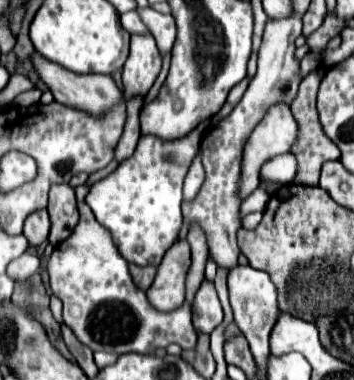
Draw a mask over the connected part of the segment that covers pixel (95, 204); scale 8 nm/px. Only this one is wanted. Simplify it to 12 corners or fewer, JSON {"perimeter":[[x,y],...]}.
{"perimeter":[[210,121],[142,137],[86,203],[128,263],[160,265]]}

